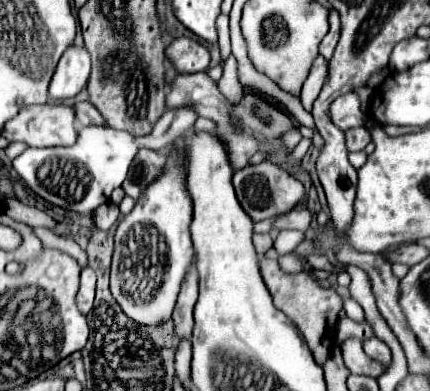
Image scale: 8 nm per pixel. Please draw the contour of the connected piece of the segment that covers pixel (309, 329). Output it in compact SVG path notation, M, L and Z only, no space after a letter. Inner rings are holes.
M266 257L260 259L260 273L262 273L262 279L274 299L274 305L300 329L316 363L324 365L324 361L330 355L330 349L336 341L336 321L338 321L338 311L342 309L340 295L334 289L324 289L306 271L298 273L298 275L284 273L278 267L278 261L270 261Z

